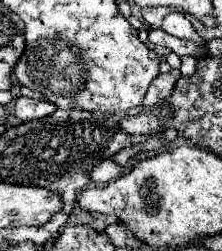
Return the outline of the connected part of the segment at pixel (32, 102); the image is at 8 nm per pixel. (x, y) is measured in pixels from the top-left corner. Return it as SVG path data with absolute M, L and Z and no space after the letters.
M18 97L16 99L16 117L20 121L32 121L32 119L42 119L50 113L56 111L54 103L48 101L36 101L36 99L28 99L28 97Z

